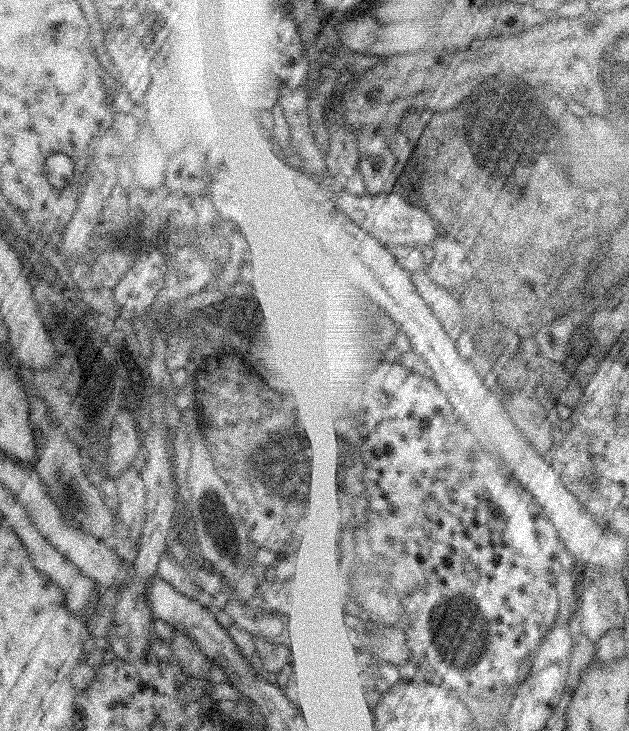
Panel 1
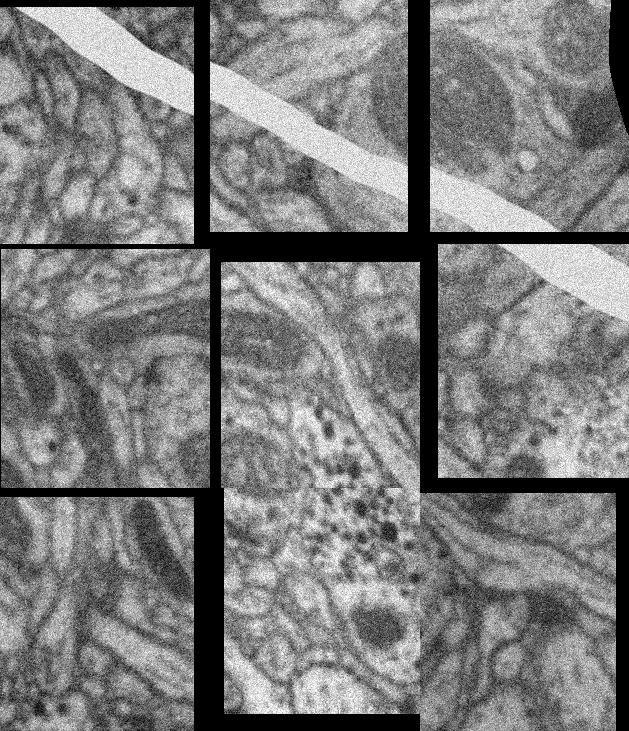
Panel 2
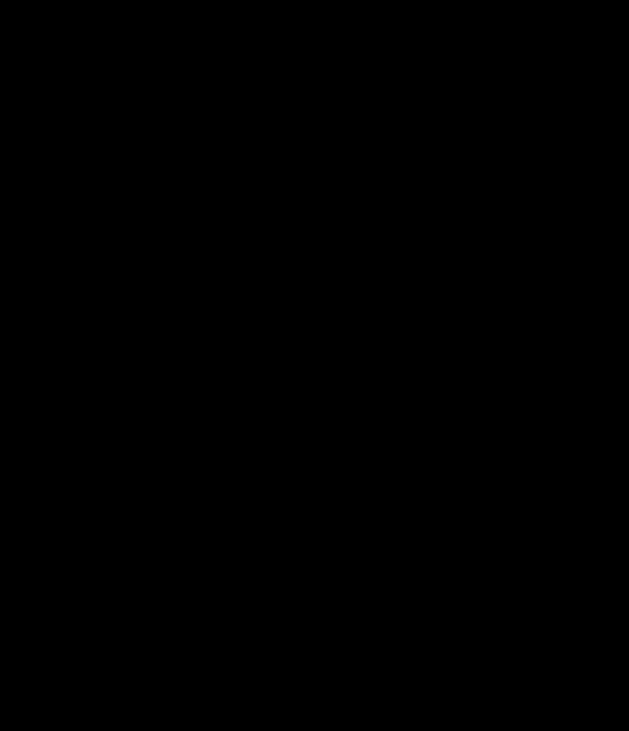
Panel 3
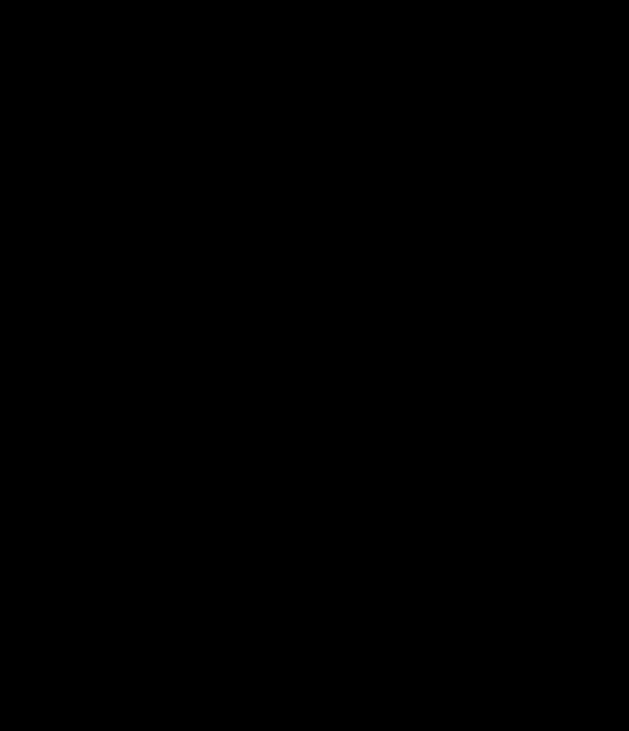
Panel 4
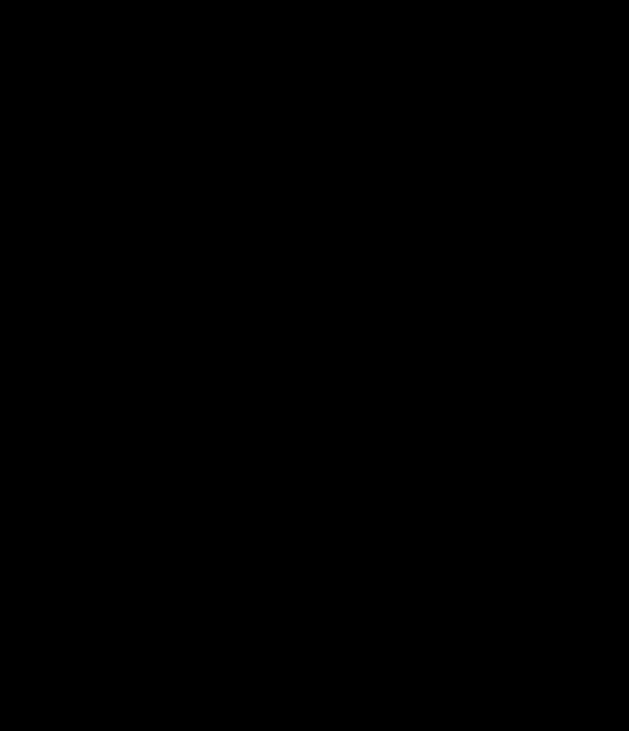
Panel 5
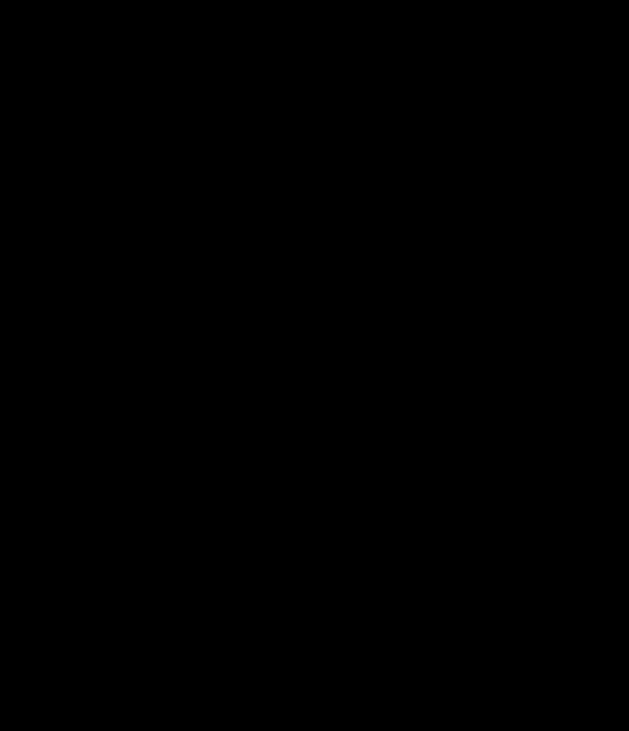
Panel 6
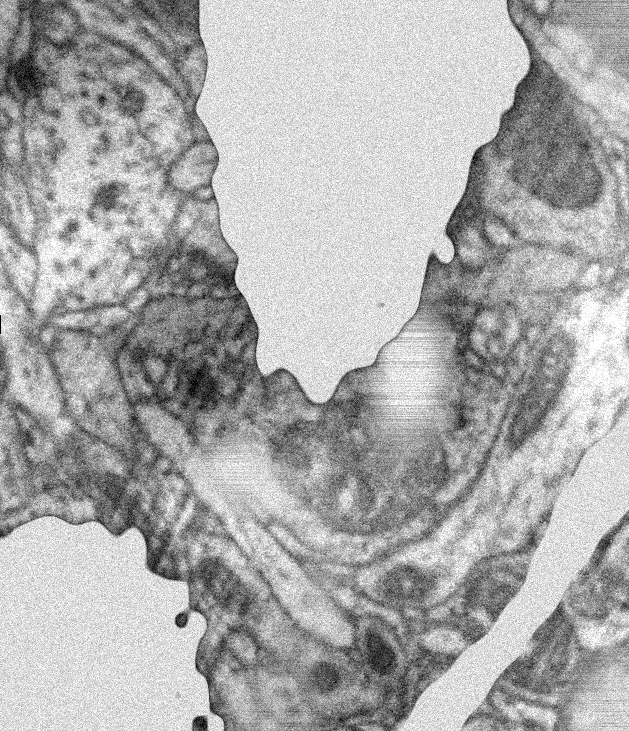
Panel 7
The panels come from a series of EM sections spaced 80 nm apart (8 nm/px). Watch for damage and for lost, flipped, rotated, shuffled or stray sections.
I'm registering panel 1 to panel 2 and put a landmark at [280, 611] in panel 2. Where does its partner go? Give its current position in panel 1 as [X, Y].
[357, 630]

